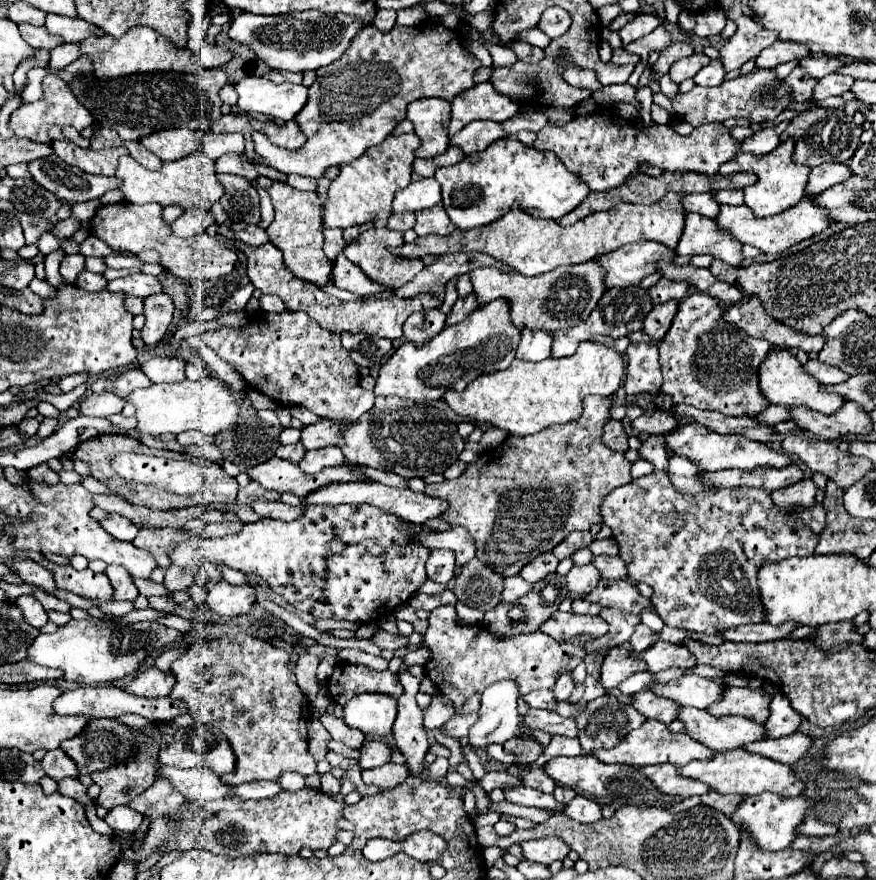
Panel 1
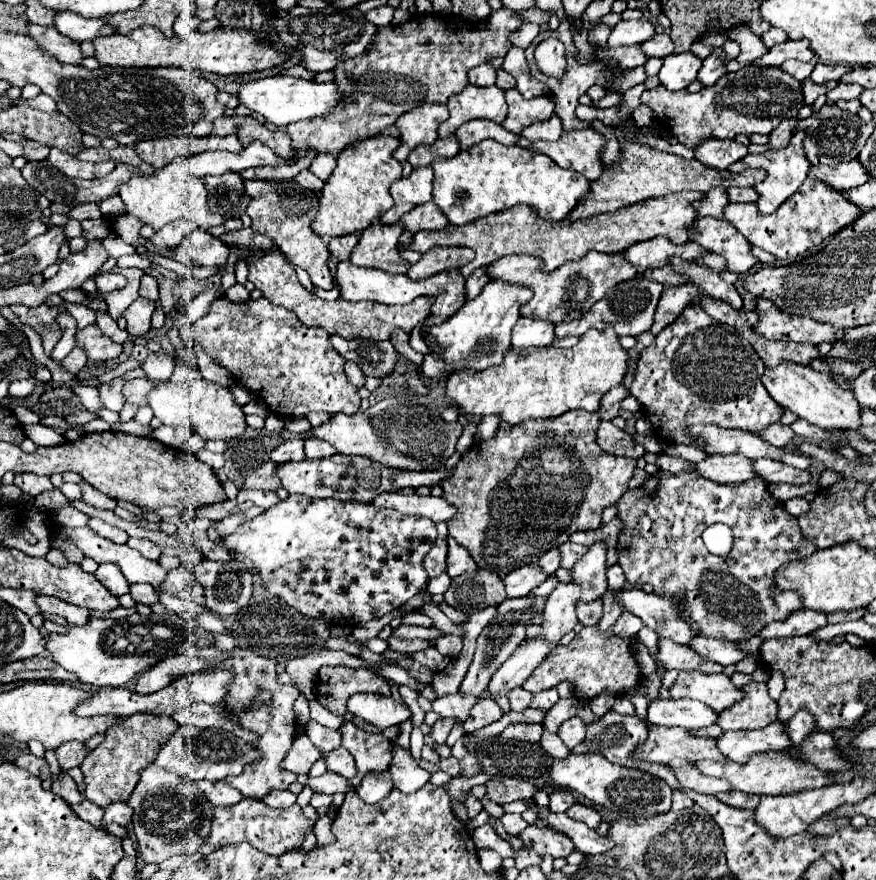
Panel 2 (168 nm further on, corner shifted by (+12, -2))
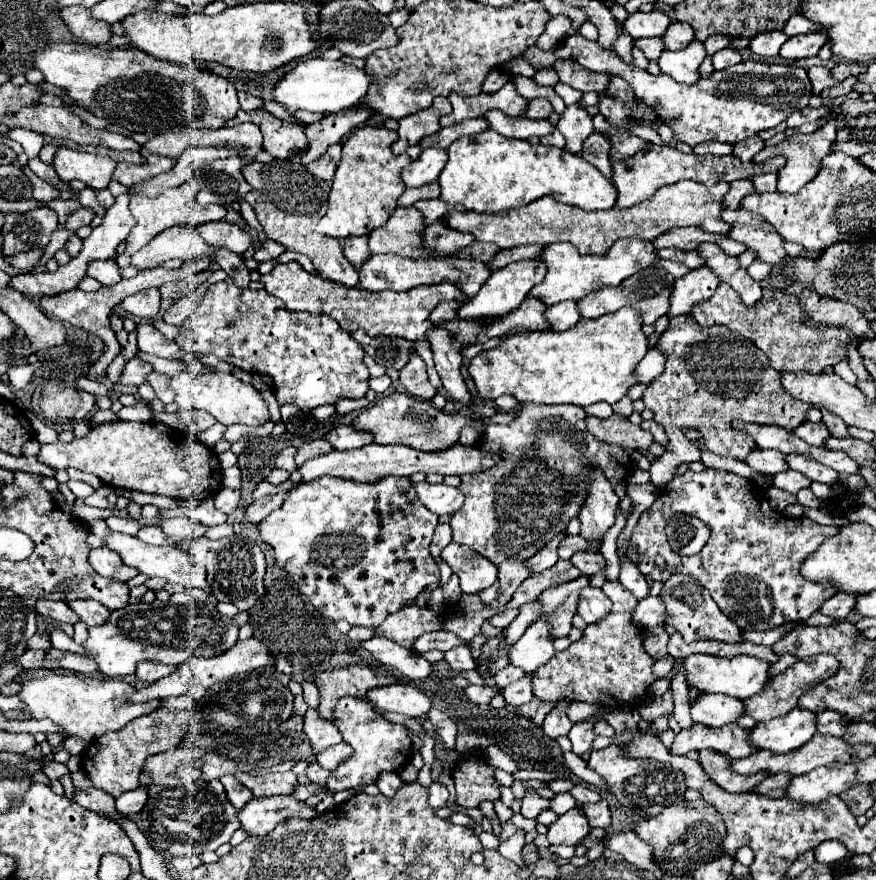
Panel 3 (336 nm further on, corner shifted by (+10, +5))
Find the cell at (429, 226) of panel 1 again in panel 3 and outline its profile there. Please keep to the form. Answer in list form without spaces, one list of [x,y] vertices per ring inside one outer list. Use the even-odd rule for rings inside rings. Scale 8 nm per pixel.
[[[428,199],[428,201],[418,201],[414,205],[418,211],[422,211],[424,219],[426,219],[426,225],[442,219],[446,213],[448,213],[448,205],[442,201],[442,199]]]

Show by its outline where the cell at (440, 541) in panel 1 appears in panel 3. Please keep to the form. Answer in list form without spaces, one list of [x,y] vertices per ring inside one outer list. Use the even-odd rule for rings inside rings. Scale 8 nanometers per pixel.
[[[450,543],[442,551],[442,559],[452,567],[452,571],[460,577],[460,587],[464,593],[478,595],[480,591],[488,589],[496,577],[498,569],[480,553],[474,553],[466,545]]]

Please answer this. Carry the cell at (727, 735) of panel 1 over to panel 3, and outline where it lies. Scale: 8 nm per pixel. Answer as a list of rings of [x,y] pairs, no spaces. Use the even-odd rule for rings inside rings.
[[[792,709],[788,715],[758,723],[750,731],[750,741],[772,753],[788,753],[812,739],[816,733],[816,713],[808,709]]]

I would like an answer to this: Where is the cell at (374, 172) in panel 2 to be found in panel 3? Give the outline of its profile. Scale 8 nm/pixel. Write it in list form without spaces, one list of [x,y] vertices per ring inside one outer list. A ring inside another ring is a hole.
[[[358,127],[352,131],[348,141],[342,145],[342,159],[338,163],[332,191],[328,197],[326,215],[318,221],[316,231],[334,237],[358,237],[370,235],[374,229],[386,225],[388,217],[396,211],[396,201],[404,193],[404,183],[400,181],[400,173],[412,159],[404,155],[394,155],[390,145],[398,139],[396,131],[386,127]]]

